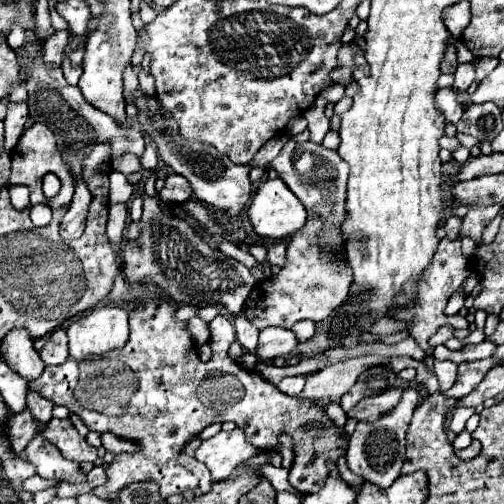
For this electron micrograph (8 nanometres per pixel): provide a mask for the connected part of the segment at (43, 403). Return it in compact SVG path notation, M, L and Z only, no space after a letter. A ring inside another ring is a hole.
M29 392L27 394L27 408L31 410L33 418L37 418L39 422L39 428L37 428L37 434L41 434L41 430L45 430L45 426L49 424L49 420L53 418L51 410L53 410L53 402L41 398L37 392Z

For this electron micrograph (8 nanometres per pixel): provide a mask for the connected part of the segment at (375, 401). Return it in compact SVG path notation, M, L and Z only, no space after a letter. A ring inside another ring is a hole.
M393 388L387 392L381 392L377 396L369 396L369 398L361 398L361 402L357 402L357 406L353 410L347 412L347 418L355 418L355 420L365 420L365 422L375 422L379 418L379 414L391 410L399 398L401 398L401 388Z

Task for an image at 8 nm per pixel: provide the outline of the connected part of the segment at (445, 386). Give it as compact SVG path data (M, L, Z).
M437 360L433 372L435 372L437 380L439 380L439 390L445 392L445 390L449 390L453 386L453 382L457 378L457 364L449 362L449 360L445 360L445 362Z

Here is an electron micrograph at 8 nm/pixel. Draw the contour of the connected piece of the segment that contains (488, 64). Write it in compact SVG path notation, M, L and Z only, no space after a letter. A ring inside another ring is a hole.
M485 57L473 61L476 69L476 80L481 81L488 76L499 64L499 58Z

